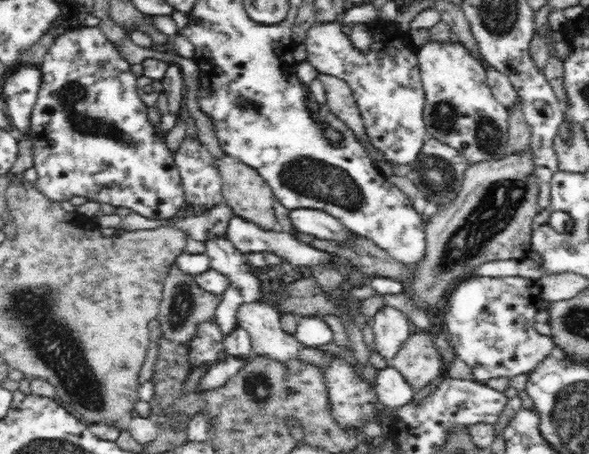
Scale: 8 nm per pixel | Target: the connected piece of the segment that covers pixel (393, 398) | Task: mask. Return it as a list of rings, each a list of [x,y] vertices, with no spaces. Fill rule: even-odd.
[[[390,365],[377,370],[374,385],[376,385],[378,401],[385,406],[385,409],[402,407],[414,395],[413,389],[402,378],[402,374]]]

